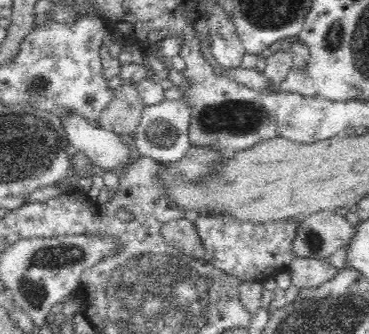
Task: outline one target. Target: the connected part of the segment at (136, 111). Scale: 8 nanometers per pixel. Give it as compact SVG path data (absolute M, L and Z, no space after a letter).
M125 83L113 90L112 99L101 111L98 123L101 127L129 137L137 130L146 104L132 83Z

